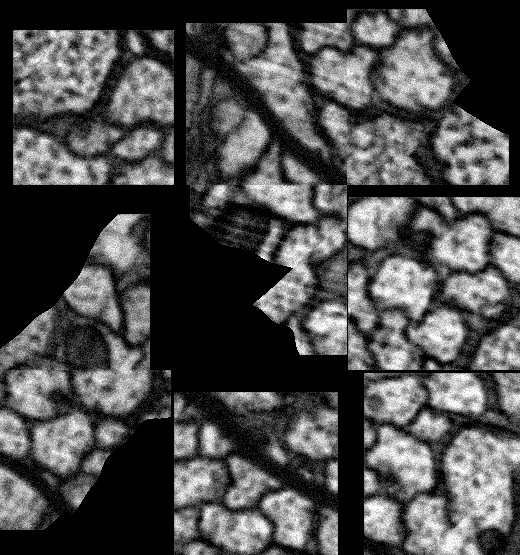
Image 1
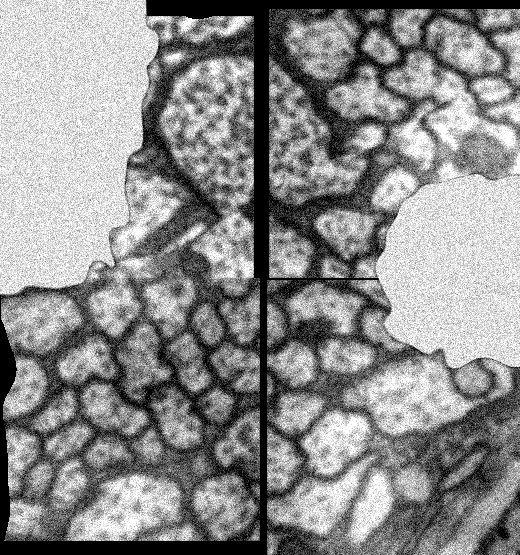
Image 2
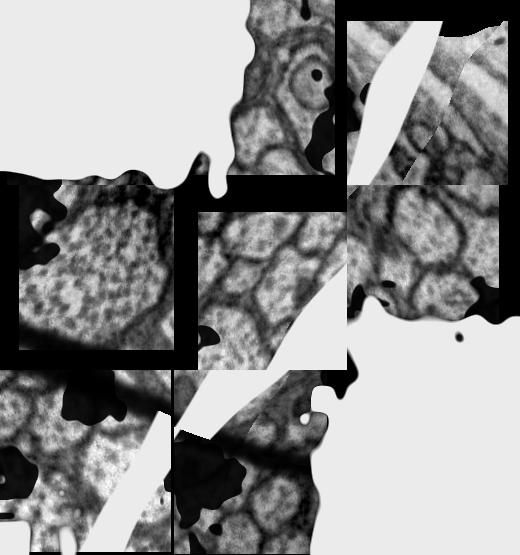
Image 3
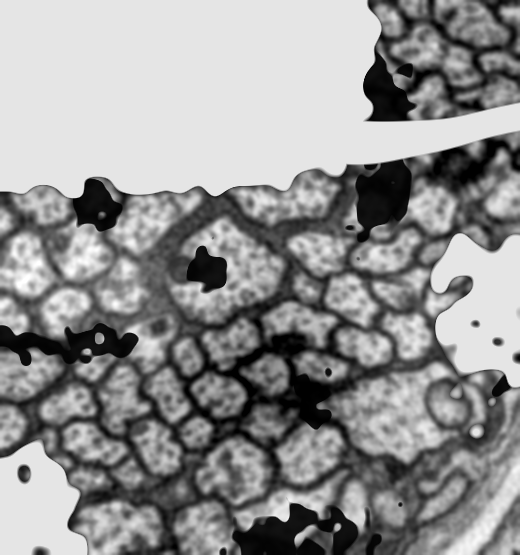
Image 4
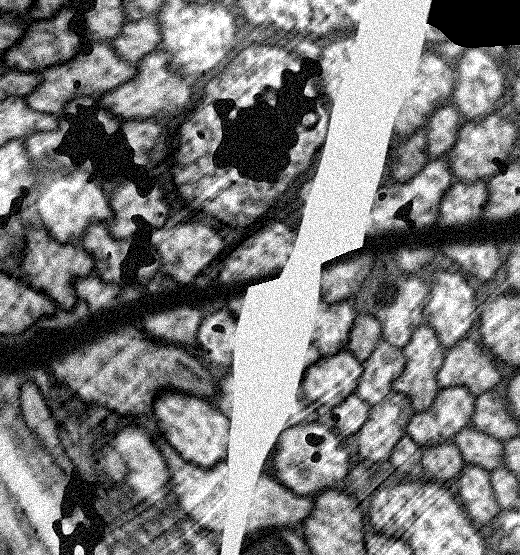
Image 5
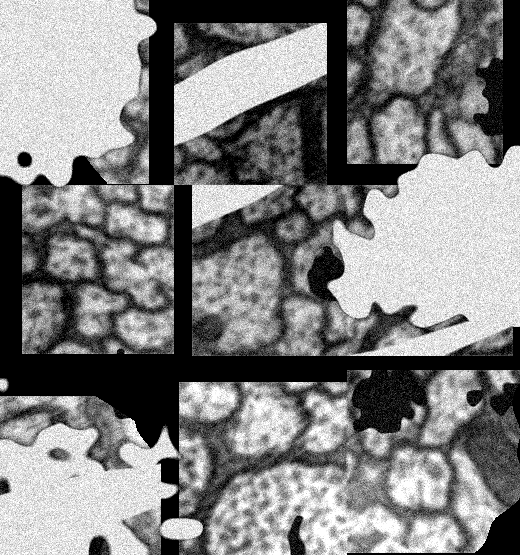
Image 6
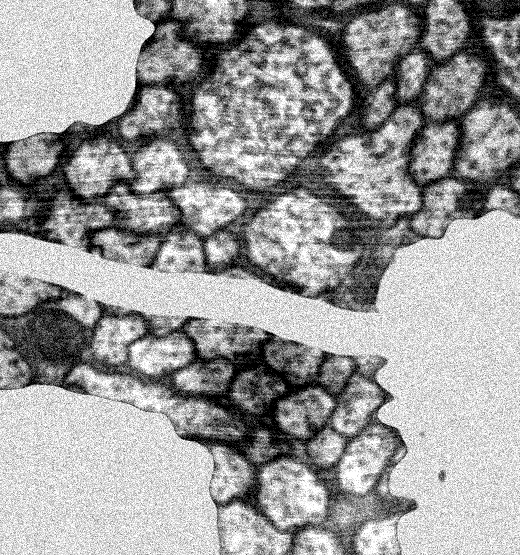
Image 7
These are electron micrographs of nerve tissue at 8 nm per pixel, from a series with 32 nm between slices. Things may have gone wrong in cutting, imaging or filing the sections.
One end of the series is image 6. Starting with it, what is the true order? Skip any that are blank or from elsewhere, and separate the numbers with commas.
6, 2, 4, 3, 1, 5, 7

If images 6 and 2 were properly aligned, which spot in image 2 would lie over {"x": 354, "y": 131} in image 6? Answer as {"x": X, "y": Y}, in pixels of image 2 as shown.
{"x": 313, "y": 402}

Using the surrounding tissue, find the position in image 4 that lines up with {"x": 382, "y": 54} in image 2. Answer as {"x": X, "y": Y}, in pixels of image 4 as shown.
{"x": 391, "y": 27}

